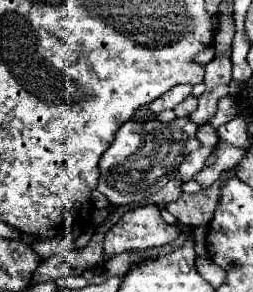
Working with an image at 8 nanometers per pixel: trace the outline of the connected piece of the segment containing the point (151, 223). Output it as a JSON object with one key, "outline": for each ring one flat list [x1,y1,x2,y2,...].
{"outline":[[146,204,122,214,122,218,106,232,104,254,110,258,126,250,164,246,174,242,178,236,180,228,164,222,158,206]]}

